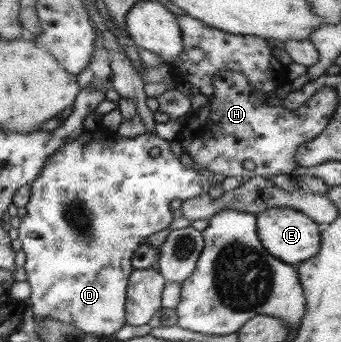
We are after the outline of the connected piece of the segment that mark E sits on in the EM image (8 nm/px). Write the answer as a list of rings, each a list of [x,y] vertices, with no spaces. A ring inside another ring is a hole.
[[[287,207],[266,208],[255,215],[256,231],[261,247],[273,259],[287,265],[299,264],[309,260],[319,252],[320,230],[316,222],[298,210]]]

